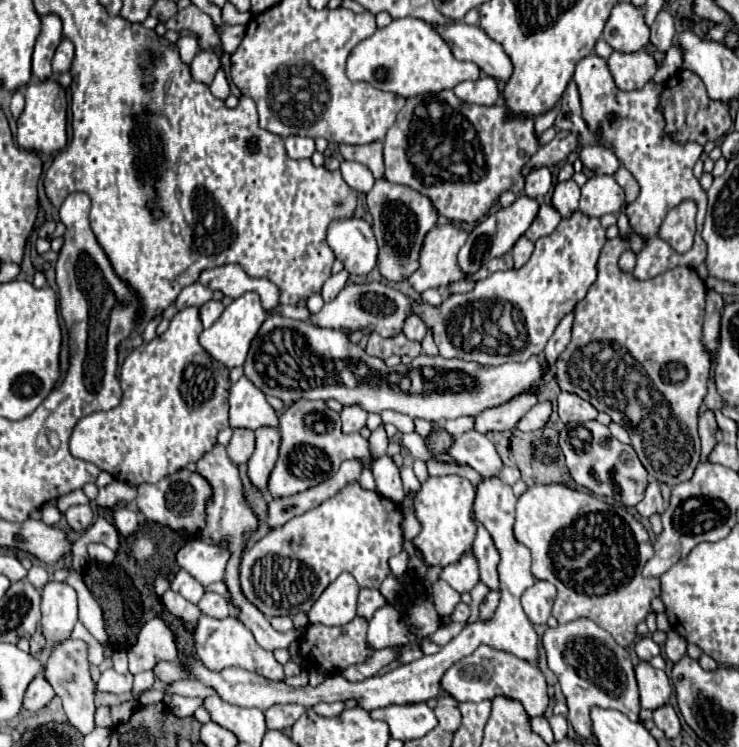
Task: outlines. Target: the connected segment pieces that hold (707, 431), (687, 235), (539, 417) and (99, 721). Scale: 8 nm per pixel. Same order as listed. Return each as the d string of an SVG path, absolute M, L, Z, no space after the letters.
M708 410L704 414L700 414L700 422L698 422L698 432L700 432L700 440L702 440L702 460L708 458L708 454L712 452L712 448L716 446L716 430L718 424L714 420L714 414Z
M684 200L666 214L660 226L662 240L666 240L676 252L686 252L688 248L692 248L696 232L696 210L696 202Z
M542 402L542 404L536 404L536 406L532 406L530 410L528 410L528 414L518 422L518 430L522 430L522 432L532 432L532 430L538 430L538 428L542 428L546 422L548 422L548 418L550 418L550 412L552 412L552 406L550 406L550 402Z
M100 706L96 710L96 726L100 728L112 728L112 718L110 718L110 708L108 706Z

